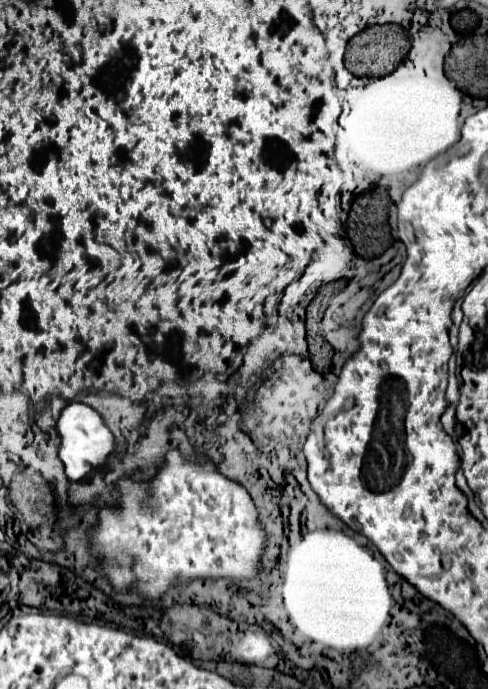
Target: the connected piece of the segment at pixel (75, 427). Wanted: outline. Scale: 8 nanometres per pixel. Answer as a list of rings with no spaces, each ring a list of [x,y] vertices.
[[[70,402],[60,418],[58,418],[58,434],[60,434],[60,460],[64,462],[66,466],[66,476],[72,480],[72,482],[82,482],[90,476],[90,472],[94,468],[104,468],[106,462],[108,462],[108,456],[114,452],[114,434],[110,432],[110,428],[104,424],[102,416],[82,404],[82,402]]]

